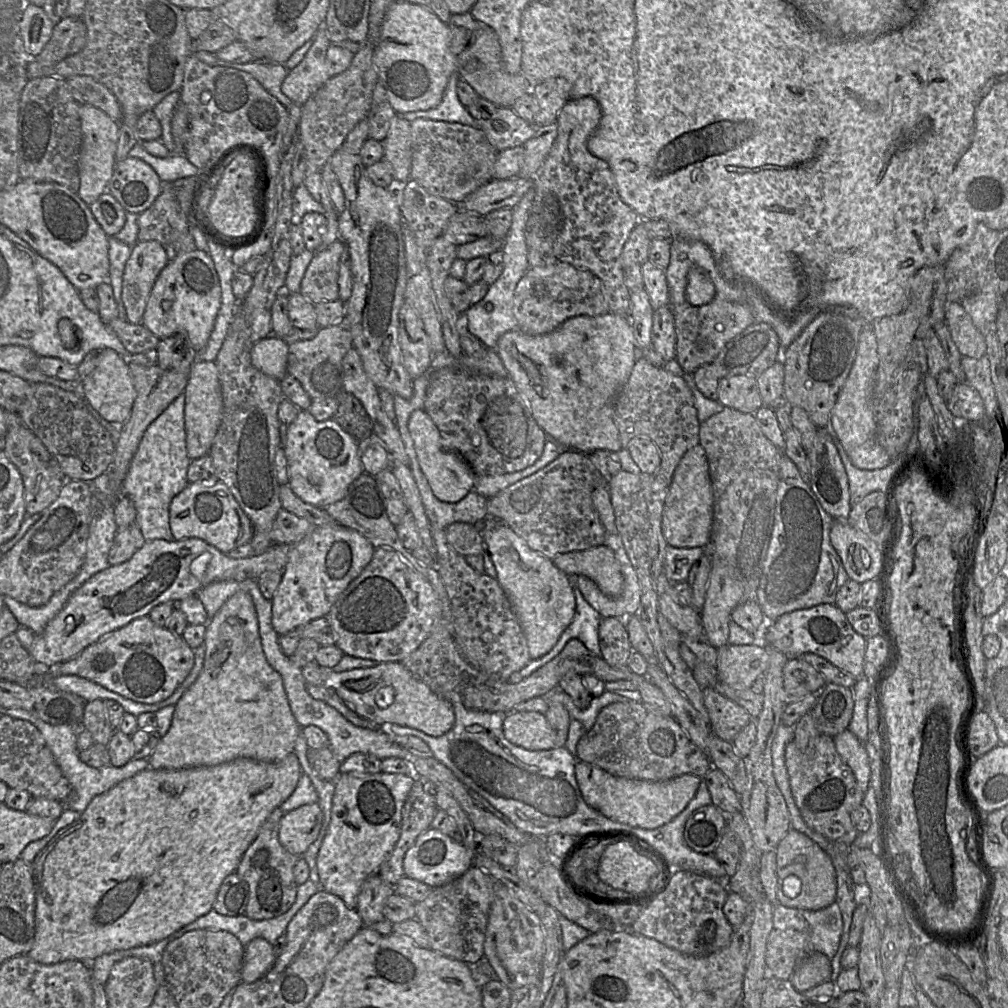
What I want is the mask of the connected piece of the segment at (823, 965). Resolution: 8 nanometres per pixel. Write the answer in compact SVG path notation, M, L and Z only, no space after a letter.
M815 951L798 962L788 980L797 992L803 993L829 981L830 974L829 958L825 954Z

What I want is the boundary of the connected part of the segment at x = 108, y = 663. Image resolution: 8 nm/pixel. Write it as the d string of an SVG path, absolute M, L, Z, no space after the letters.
M147 615L134 619L76 657L51 668L47 677L75 675L135 702L155 704L175 692L191 672L194 661L194 650L181 636L157 626Z

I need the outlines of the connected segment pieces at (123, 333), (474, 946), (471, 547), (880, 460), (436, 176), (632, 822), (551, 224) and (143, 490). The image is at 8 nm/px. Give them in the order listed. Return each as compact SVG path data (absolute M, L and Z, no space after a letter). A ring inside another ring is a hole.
M116 318L109 325L117 334L128 355L156 349L159 339L143 324L132 324Z
M472 865L461 876L433 888L423 901L415 903L416 919L428 934L431 950L467 964L476 964L482 958L494 883L483 869Z
M455 522L446 528L448 543L460 555L482 555L485 552L480 527L474 524Z
M864 327L858 340L858 348L850 373L838 393L834 407L830 413L828 431L834 431L844 447L853 465L859 469L881 469L890 464L891 458L876 439L876 422L872 409L872 395L875 384L876 370L879 364L878 345L875 333L870 327Z
M417 118L411 123L410 178L430 194L459 205L467 195L492 178L498 151L478 127L456 122Z
M576 761L575 778L584 801L607 818L631 827L656 829L676 817L694 797L702 778L683 774L663 781L613 776L596 765Z
M591 97L568 99L558 112L557 137L540 171L532 178L535 196L525 226L527 259L530 268L563 262L580 271L589 271L601 281L609 312L630 319L630 290L624 283L621 253L640 217L621 200L608 164L587 149L587 141L596 130L600 117L599 105Z
M182 393L145 431L122 484L121 494L133 501L135 523L146 542L158 539L174 541L169 523L170 504L189 484L187 473L191 462L186 449L184 412L185 395Z

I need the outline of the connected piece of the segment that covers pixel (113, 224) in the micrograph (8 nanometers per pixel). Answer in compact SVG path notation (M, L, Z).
M104 192L88 206L96 222L108 237L115 236L123 228L126 211L109 192Z

